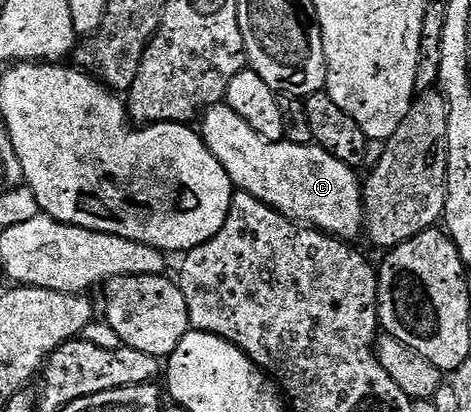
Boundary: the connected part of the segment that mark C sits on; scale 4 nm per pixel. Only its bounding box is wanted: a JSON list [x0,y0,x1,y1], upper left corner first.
[199,102,365,242]

